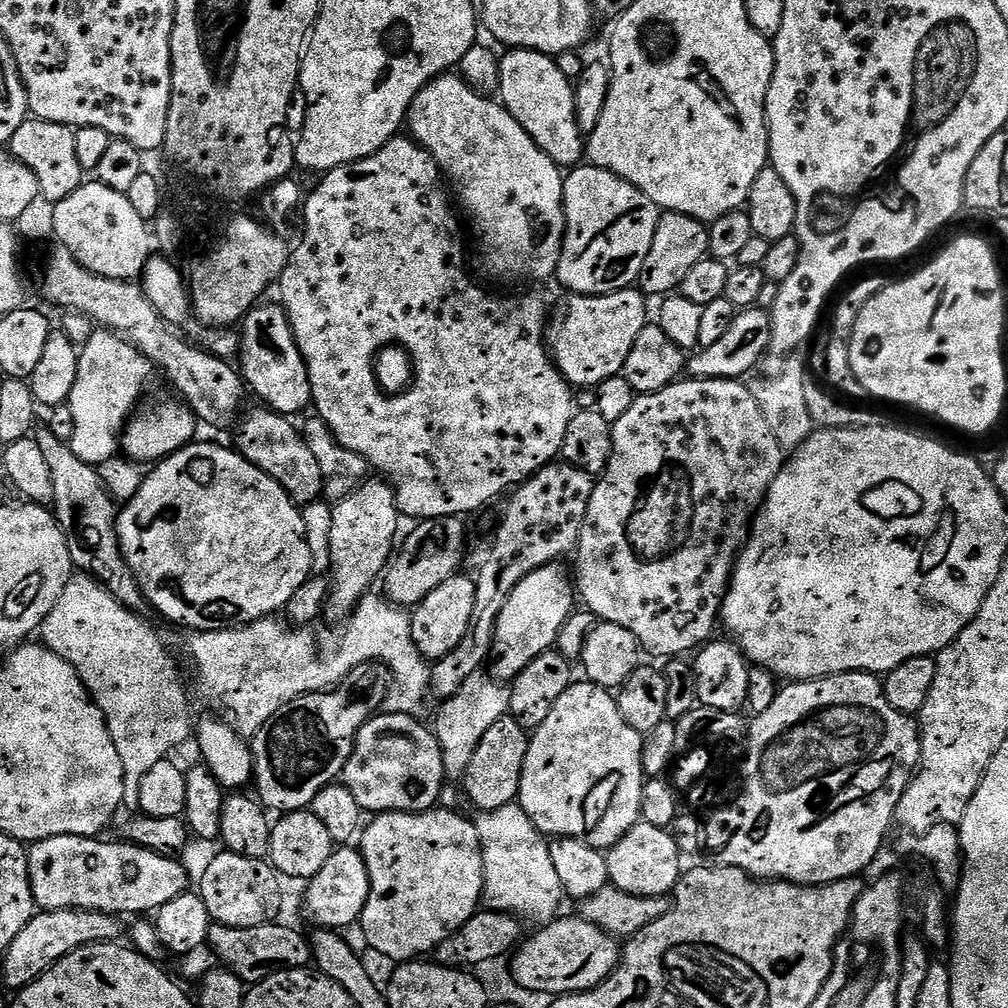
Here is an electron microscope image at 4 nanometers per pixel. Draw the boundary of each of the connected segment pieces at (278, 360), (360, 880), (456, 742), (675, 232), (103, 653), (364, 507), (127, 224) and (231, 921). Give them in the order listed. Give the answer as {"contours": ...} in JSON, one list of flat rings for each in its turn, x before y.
{"contours":[[[261,302,251,308,239,325,240,351,238,371,245,385,257,396,261,405,282,416,296,418,299,412,313,407,310,374,304,355,298,350,294,330,288,321,288,313,279,303]],[[352,846,337,847,326,866,322,866,322,870,312,877,307,888,304,904,316,926,324,930,343,930,357,923,370,894,370,878,364,853]],[[477,674,464,683,462,690,458,690,454,698,439,705,434,731,442,750,444,774,449,781,463,781,470,766,470,758,474,758,474,750,478,750,478,742,486,738,486,733,490,731,490,726,494,726,494,722,511,713,511,693,512,689,507,683,494,679,491,674]],[[664,212,658,222,658,230,654,230,650,254,646,254,646,262,640,271,639,291,648,298,663,298,675,293,686,274,690,274,691,268,698,266,698,262,702,262,708,255,708,224,705,221,677,212]],[[73,575,72,581,62,590,62,598,50,610,40,625,39,635,44,635,42,644,60,658,64,658,81,676,86,690,105,716,110,737,125,767,125,796,123,807,135,809,138,805,138,786,146,773,158,766,158,762,169,759,179,744,189,743,194,732,194,716,188,709,188,692,180,677,180,668,174,657,168,653,162,637,148,620,140,617,139,611,122,606,110,590,106,590,92,576]],[[369,478,365,480,354,494,335,501,332,508,332,519,328,522,328,559,330,561,331,584,328,593,328,602,324,606,323,619,347,621,348,617,356,611,363,596,369,595,372,583,381,579,382,573,387,569,398,544,396,531,400,528,402,517,400,507,396,505,396,491,392,485,383,478]],[[85,182,78,190,74,190,74,194,70,194,70,198,55,201,53,230,55,239,60,239,57,240,59,247,70,250,79,264,102,278,135,281,143,277,146,262,154,255,154,236,149,221,136,213,131,199,125,193,110,190,99,182]],[[220,850,220,853,205,866,204,873,200,876,198,895,202,902,206,902,206,910,215,923,235,928,249,928,271,924,279,917,276,915,284,904,280,883,281,877,267,859,255,860]]]}

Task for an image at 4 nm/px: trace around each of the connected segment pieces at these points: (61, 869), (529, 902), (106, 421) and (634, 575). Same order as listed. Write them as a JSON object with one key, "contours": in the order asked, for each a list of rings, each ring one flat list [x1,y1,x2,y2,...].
{"contours":[[[60,836,50,837,33,843,28,848,28,865,30,866,30,886,32,893,36,899,37,909,45,912,53,912,54,910,62,910,63,908,77,908,78,910,90,910,91,912,111,912,113,914,121,914,120,912,140,912,136,914,152,914,156,909,166,906,166,902,170,902,170,898,178,898,183,892,189,891,188,872,179,863,179,859,163,856,161,852,152,852,149,848,142,848,139,844,130,844,127,842,119,842,120,844,103,844,103,839,93,837,78,836]],[[518,802,493,812,477,811,474,823,484,847,484,895,489,909,502,913,525,912,536,922,557,919,560,903,566,900,564,887,550,859,549,841,536,829,534,822]],[[107,330,93,331,79,354,78,378,74,378,74,390,70,390,67,402,70,414,74,414,74,438,70,443,82,462,98,466,121,451,124,425,137,411,154,365,123,336]],[[680,378,676,383,668,384,657,392,637,395,634,406,630,406,630,410,626,410,626,414,622,414,622,418,618,418,618,422,612,425,612,457,608,469,596,480,596,489,590,494,580,541,576,544,574,584,582,604,584,600,583,607,595,614,597,621,630,630,630,634,640,639,641,649,645,653,653,652,656,656,664,656,663,658,683,657,686,654,683,652,691,653,705,642,711,641,714,636,712,631,716,624,718,628,718,621,722,616,724,596,728,593,728,585,732,583,732,569,736,566,736,559,748,542,756,513,764,507,770,486,778,478,785,463,786,450,780,445,778,438,774,438,762,410,758,410,758,402,751,387,739,379]]]}

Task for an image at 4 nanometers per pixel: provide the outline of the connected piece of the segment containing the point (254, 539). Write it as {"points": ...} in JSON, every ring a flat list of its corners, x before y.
{"points":[[190,443,173,456,167,456,145,475,142,490,138,490,133,500,127,501,119,509,116,533,120,536,120,549,139,580,144,590,144,599,149,605,153,604,170,623,192,628,193,633,221,632,227,628,243,628,246,624,253,624,255,620,267,620,283,613,294,594,298,594,298,586,302,586,302,582,306,582,308,577,313,575,312,559,310,546,306,542,306,522,301,505,296,504,290,494,286,494,283,486,274,482,270,474,258,470,258,466,251,464,235,447,223,448,220,444,200,443]]}

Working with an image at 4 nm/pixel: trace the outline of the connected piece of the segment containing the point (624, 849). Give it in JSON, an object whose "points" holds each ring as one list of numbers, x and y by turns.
{"points":[[635,824,613,848,607,849,608,878,611,887,636,896,667,896,676,887,682,875,681,845,669,829]]}

